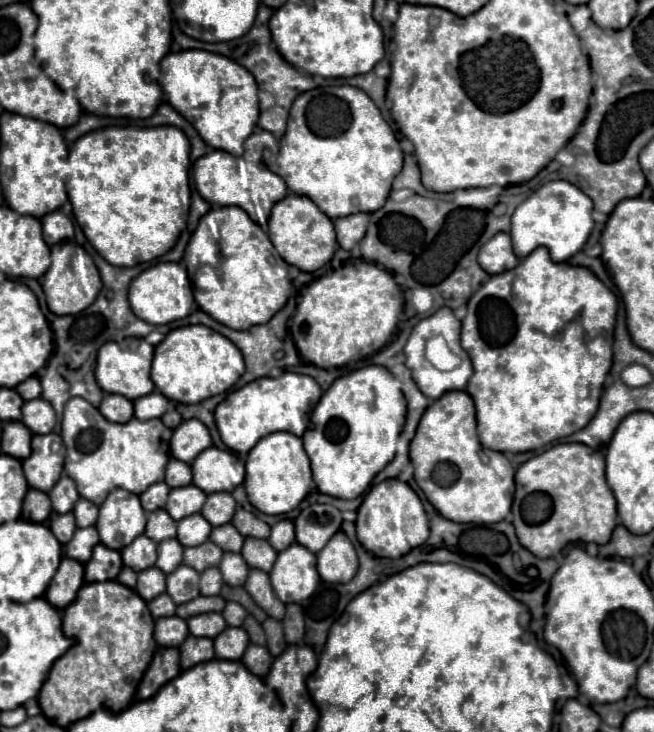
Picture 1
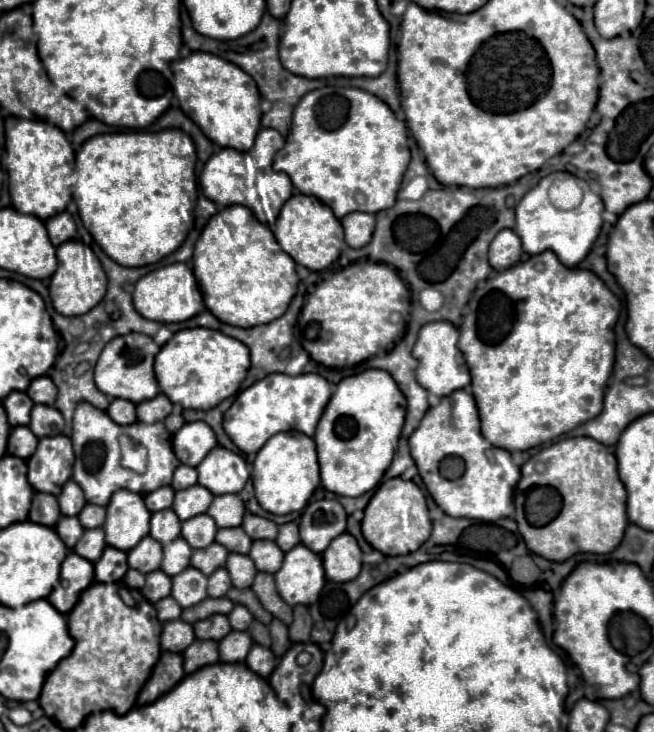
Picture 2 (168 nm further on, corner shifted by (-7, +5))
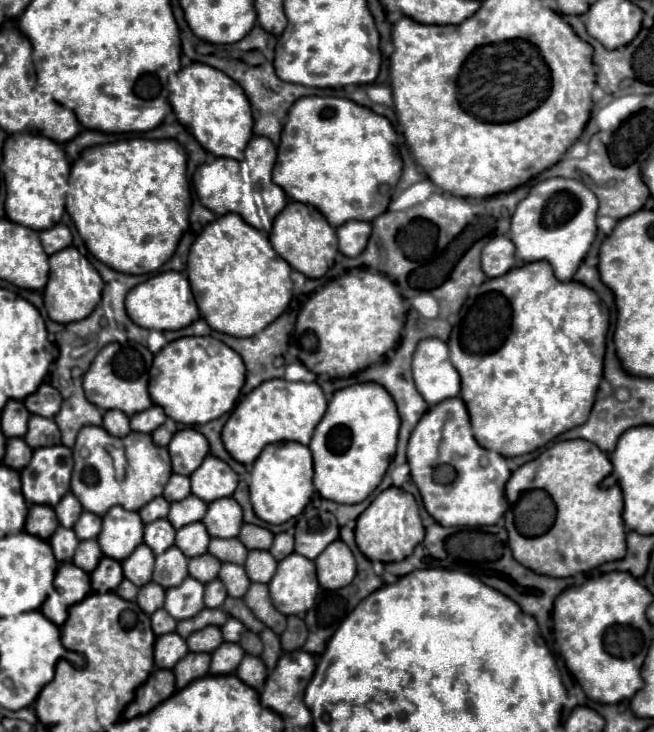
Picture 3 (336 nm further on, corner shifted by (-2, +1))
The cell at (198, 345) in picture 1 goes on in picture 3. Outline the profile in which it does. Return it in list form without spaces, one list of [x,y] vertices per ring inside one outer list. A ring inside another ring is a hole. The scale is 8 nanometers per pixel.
[[[181,337],[171,341],[167,347],[163,347],[155,357],[153,365],[149,369],[149,393],[155,405],[163,405],[163,411],[185,425],[203,425],[207,421],[213,421],[221,417],[223,413],[231,411],[235,407],[235,399],[241,393],[241,387],[245,383],[245,365],[239,353],[235,353],[231,347],[227,347],[223,341],[213,337]]]

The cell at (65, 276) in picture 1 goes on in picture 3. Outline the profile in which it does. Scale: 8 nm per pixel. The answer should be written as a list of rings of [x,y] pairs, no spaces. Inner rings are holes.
[[[73,245],[67,249],[61,249],[59,253],[53,253],[49,257],[49,263],[51,263],[51,273],[49,273],[49,283],[45,287],[45,293],[43,293],[45,309],[49,317],[65,325],[71,321],[81,321],[95,309],[95,305],[101,299],[101,291],[103,291],[101,275]]]

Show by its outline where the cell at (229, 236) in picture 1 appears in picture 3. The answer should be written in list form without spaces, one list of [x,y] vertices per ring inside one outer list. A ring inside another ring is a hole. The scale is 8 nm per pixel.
[[[227,213],[205,225],[203,233],[195,239],[189,251],[187,263],[187,279],[191,281],[191,291],[195,293],[195,301],[203,319],[211,329],[233,335],[233,337],[253,337],[263,331],[269,323],[273,323],[289,305],[293,297],[291,283],[291,267],[283,259],[275,259],[277,253],[271,247],[265,233],[247,225],[237,213]]]

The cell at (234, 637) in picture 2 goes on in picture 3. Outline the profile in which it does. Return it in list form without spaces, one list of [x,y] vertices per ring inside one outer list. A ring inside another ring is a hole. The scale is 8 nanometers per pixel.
[[[227,641],[221,643],[219,649],[213,651],[209,673],[213,673],[213,675],[215,673],[235,673],[243,655],[245,655],[245,651],[241,649],[239,643],[227,643]]]

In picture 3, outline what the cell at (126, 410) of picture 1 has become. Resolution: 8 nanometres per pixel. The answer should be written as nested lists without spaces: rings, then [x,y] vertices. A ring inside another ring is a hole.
[[[111,409],[103,415],[103,429],[107,429],[115,437],[125,437],[131,431],[129,429],[129,417],[123,411]]]

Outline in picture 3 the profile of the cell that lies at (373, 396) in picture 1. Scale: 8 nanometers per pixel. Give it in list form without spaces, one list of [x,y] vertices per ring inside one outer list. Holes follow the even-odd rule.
[[[367,381],[333,393],[323,421],[315,427],[309,449],[313,453],[315,489],[335,503],[361,503],[381,483],[397,445],[399,413],[383,385]]]

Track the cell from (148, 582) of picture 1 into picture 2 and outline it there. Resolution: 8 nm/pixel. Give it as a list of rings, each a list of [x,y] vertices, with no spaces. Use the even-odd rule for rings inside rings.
[[[158,569],[158,571],[152,571],[146,575],[146,585],[144,585],[142,593],[144,593],[144,597],[148,597],[148,601],[156,603],[170,595],[170,587],[172,587],[170,577]]]

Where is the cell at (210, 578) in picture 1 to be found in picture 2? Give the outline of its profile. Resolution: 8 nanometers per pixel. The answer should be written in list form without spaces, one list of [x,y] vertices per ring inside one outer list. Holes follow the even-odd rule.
[[[222,567],[222,569],[216,569],[216,573],[212,573],[208,577],[208,597],[224,597],[226,591],[230,589],[232,581],[228,577],[228,571]]]

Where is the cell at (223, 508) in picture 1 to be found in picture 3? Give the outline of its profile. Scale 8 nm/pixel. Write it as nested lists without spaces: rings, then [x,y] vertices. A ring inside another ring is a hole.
[[[233,497],[217,499],[209,503],[203,523],[207,525],[207,531],[211,533],[211,537],[221,537],[221,539],[237,537],[243,525],[243,509]]]

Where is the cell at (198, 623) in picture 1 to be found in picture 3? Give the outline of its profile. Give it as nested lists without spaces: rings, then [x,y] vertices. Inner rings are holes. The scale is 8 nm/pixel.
[[[209,625],[205,629],[199,629],[195,633],[191,633],[187,637],[187,645],[189,645],[189,651],[195,651],[195,653],[211,653],[215,651],[219,645],[223,643],[223,637],[221,637],[221,631],[219,627],[215,625]]]

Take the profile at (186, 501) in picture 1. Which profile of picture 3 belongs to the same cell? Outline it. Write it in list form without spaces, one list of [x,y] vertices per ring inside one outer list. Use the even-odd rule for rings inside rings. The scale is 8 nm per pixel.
[[[189,495],[183,501],[171,503],[171,511],[169,511],[167,519],[171,521],[171,525],[175,525],[175,529],[181,529],[183,525],[201,521],[205,511],[207,511],[207,503],[195,495]]]

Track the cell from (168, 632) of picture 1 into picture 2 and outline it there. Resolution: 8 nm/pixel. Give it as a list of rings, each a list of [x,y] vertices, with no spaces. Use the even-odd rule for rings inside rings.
[[[178,619],[178,621],[168,621],[162,627],[162,637],[160,645],[164,651],[170,653],[184,653],[184,649],[194,641],[194,629],[190,623]]]

